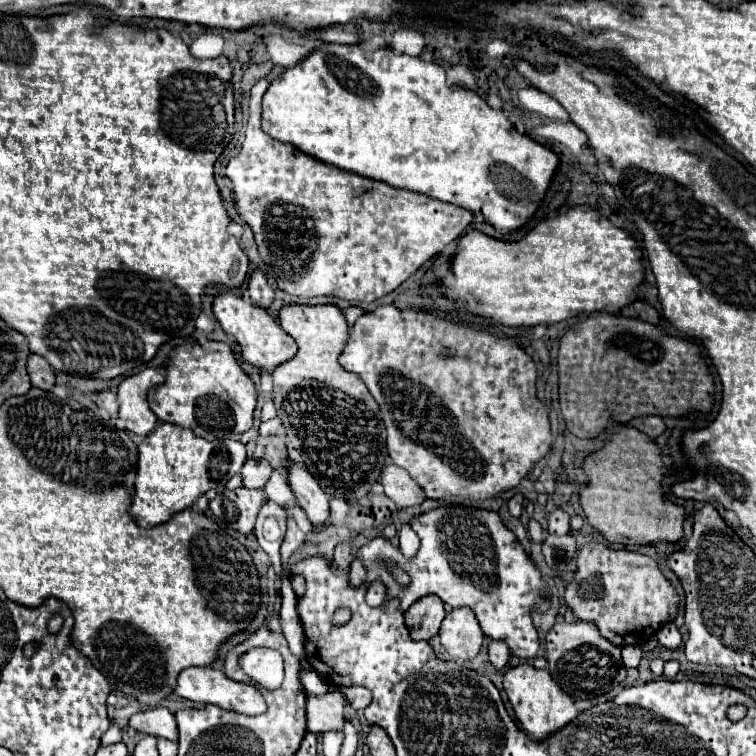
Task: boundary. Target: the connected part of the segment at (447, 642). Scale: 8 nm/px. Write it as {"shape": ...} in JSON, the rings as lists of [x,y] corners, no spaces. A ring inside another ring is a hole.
{"shape":[[[459,607],[443,619],[439,639],[451,657],[471,661],[477,657],[485,635],[475,619],[475,613],[469,607]]]}

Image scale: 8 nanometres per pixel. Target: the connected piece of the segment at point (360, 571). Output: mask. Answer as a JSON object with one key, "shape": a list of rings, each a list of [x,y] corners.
{"shape":[[[353,559],[351,561],[349,573],[351,573],[351,585],[361,585],[361,581],[365,579],[365,567],[361,565],[359,559]]]}

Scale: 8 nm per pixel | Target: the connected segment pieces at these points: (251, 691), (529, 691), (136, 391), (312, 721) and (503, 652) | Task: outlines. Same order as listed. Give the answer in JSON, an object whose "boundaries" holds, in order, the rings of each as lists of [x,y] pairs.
{"boundaries":[[[[209,666],[183,669],[177,678],[177,687],[174,692],[189,701],[211,703],[211,705],[217,705],[225,711],[235,711],[235,713],[243,713],[243,715],[261,715],[267,711],[267,703],[255,685],[237,683],[237,681],[229,679],[223,671]]],[[[523,663],[505,673],[503,685],[521,727],[535,741],[545,741],[547,737],[551,737],[551,733],[557,733],[579,715],[579,709],[575,707],[573,699],[567,693],[563,693],[563,689],[559,689],[559,685],[551,679],[551,675],[545,669],[535,669],[533,665]]],[[[145,367],[143,371],[127,377],[117,391],[117,401],[119,401],[119,417],[127,423],[125,427],[139,435],[139,437],[147,437],[155,425],[157,425],[157,417],[155,413],[149,409],[147,403],[147,393],[149,389],[161,385],[165,379],[165,375],[157,369]]],[[[335,689],[323,695],[307,693],[307,731],[325,733],[331,729],[343,729],[343,695]]],[[[491,641],[489,645],[489,661],[495,665],[495,669],[503,669],[509,661],[509,649],[503,641]]]]}

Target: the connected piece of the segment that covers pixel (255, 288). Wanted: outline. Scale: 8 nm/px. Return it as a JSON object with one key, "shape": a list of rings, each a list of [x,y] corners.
{"shape":[[[257,269],[253,271],[253,275],[249,277],[249,287],[247,287],[247,293],[251,297],[251,301],[257,305],[257,307],[263,307],[263,309],[269,309],[273,299],[275,299],[275,291],[269,287],[265,275]]]}

